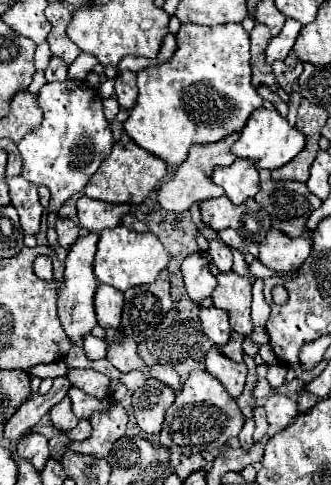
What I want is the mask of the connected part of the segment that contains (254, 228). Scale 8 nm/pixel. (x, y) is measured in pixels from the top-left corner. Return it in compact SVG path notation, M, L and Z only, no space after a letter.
M227 196L203 200L199 204L201 220L211 226L213 230L225 230L233 228L241 234L241 238L247 238L251 242L261 242L271 228L269 214L251 198L239 206L231 204Z

